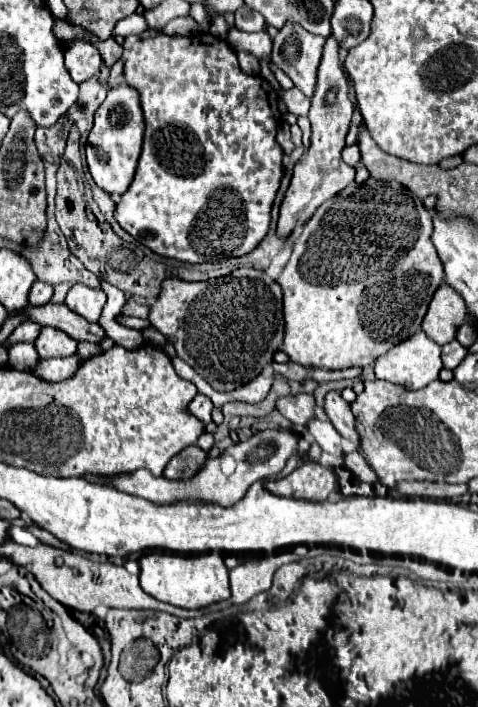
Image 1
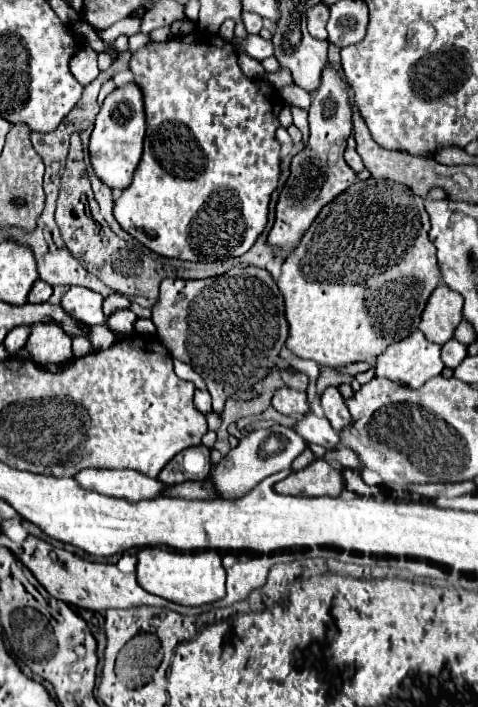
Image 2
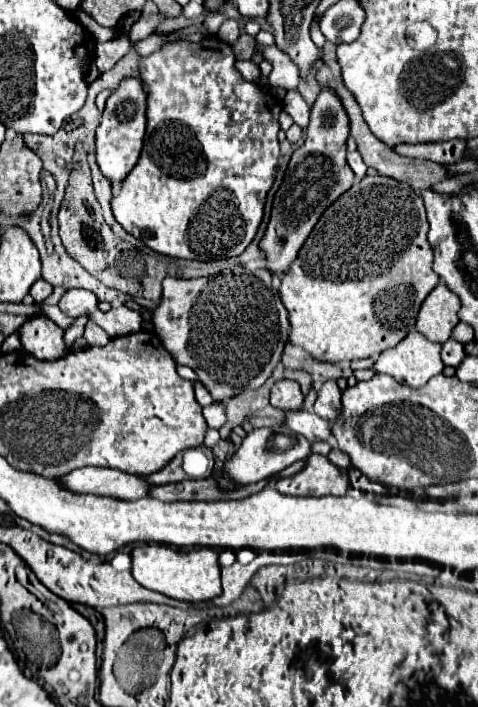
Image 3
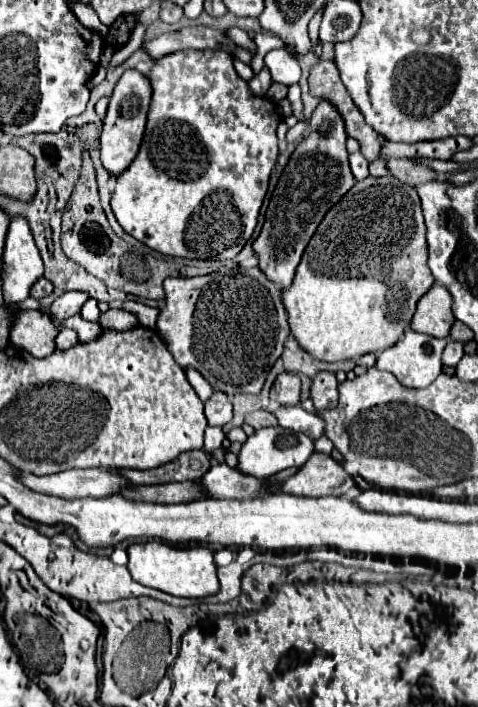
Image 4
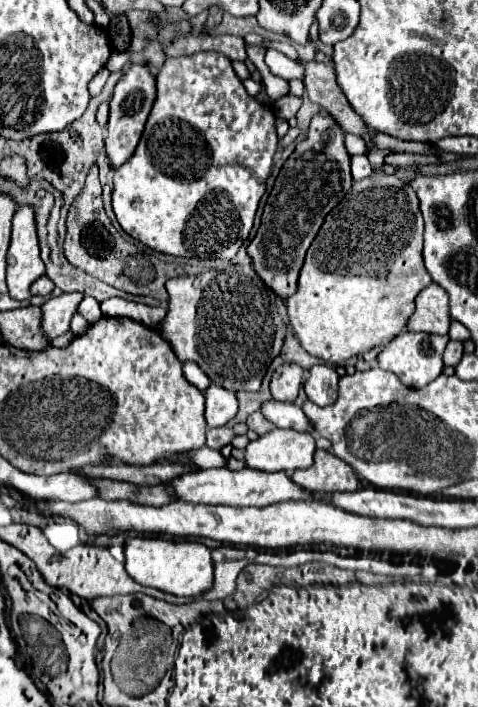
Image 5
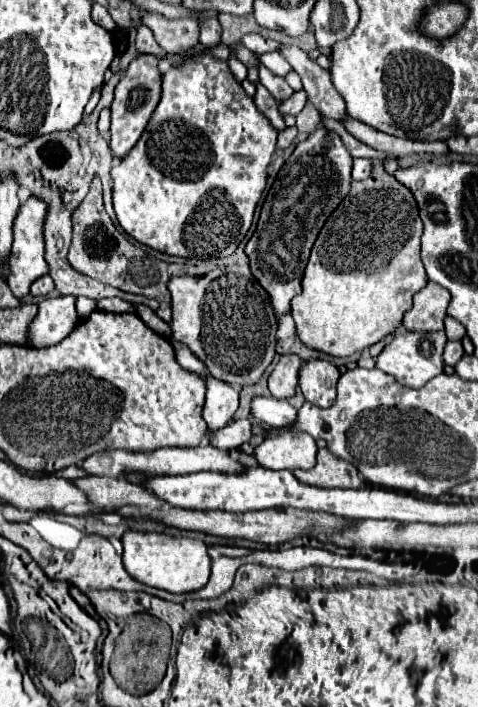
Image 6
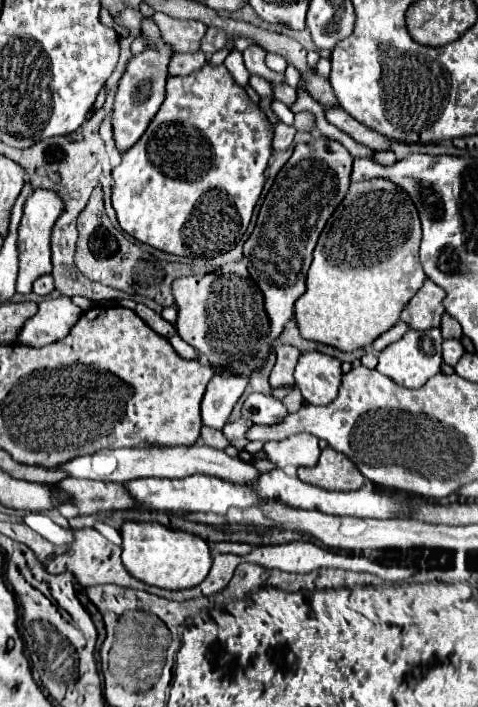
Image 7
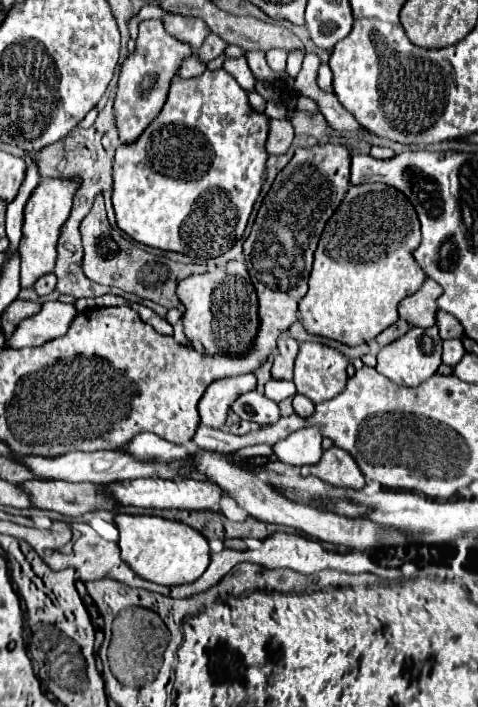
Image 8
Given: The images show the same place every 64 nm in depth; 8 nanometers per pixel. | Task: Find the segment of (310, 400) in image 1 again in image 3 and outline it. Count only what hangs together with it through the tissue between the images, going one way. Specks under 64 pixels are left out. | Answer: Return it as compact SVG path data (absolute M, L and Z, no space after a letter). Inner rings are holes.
M278 380L272 386L272 394L270 394L270 404L280 408L280 410L296 410L302 406L302 392L300 392L300 384L296 380Z

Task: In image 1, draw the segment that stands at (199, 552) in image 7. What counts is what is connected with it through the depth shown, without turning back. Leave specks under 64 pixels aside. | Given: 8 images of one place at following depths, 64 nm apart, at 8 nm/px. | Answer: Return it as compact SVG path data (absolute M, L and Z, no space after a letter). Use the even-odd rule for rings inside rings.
M148 552L140 556L140 586L146 594L180 606L180 608L204 608L214 602L226 600L230 596L230 586L228 586L228 568L224 566L224 557L218 552L206 552L202 554L170 554L170 552Z

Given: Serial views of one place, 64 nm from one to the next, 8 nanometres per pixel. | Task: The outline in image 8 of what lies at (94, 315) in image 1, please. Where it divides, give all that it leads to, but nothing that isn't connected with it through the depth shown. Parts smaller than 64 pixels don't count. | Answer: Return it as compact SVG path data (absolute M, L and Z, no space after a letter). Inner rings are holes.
M44 302L42 310L26 320L22 320L14 334L6 340L8 348L26 348L42 346L48 340L64 336L72 320L76 318L76 308L62 302Z

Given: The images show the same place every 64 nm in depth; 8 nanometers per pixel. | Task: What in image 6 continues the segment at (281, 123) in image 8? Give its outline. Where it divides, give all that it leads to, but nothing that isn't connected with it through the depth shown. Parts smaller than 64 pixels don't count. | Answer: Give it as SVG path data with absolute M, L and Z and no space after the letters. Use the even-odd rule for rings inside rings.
M292 126L292 128L284 128L284 130L280 130L278 132L278 148L280 150L284 150L284 148L288 148L290 144L292 144L292 140L294 140L294 136L298 134L298 128L296 126Z

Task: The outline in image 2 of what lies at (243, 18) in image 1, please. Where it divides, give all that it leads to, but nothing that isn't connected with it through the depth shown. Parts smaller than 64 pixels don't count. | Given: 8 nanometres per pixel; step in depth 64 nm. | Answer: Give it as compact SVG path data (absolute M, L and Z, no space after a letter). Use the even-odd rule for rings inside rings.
M242 12L242 18L244 18L244 26L246 26L248 34L258 34L262 30L262 18L258 14Z

